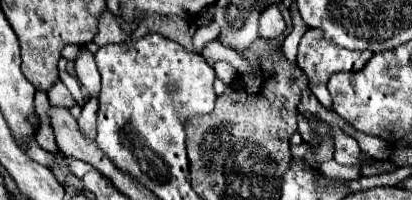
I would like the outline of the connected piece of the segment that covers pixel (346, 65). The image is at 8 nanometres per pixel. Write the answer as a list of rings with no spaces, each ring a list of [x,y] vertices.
[[[307,29],[305,35],[301,37],[301,43],[299,43],[297,65],[307,73],[311,93],[319,99],[319,103],[321,103],[325,109],[331,109],[331,97],[329,97],[329,91],[327,91],[327,81],[329,81],[329,77],[331,77],[333,73],[337,73],[337,71],[359,71],[359,69],[363,69],[365,63],[371,59],[371,55],[373,55],[373,53],[369,53],[369,51],[347,51],[347,49],[335,45],[333,41],[323,39],[321,29]]]

